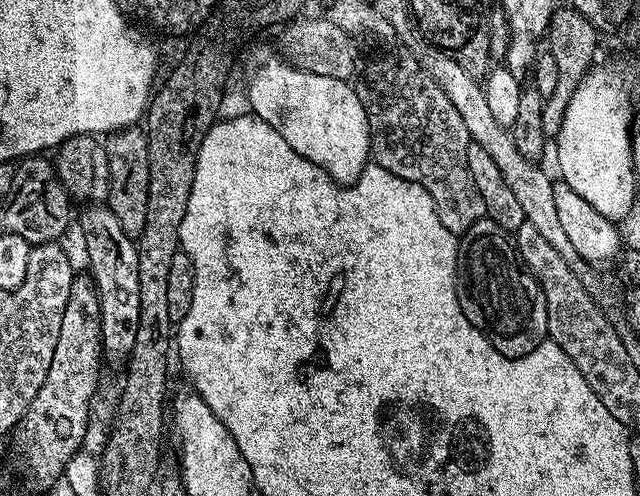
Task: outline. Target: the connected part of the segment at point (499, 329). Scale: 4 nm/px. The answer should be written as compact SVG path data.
M500 229L488 230L470 234L460 248L457 268L459 305L467 321L488 337L493 348L508 359L518 359L546 342L549 334L547 305L540 283L517 252L516 242Z

